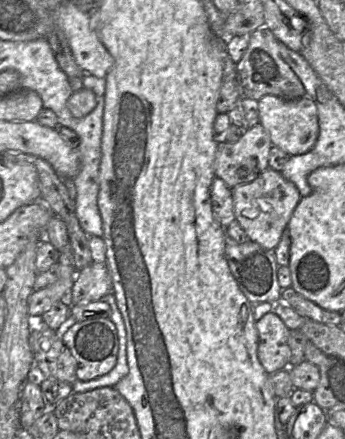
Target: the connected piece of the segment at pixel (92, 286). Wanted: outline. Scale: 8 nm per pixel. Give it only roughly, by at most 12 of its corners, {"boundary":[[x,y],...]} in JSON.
{"boundary":[[107,265],[77,273],[67,304],[86,305],[111,292]]}

